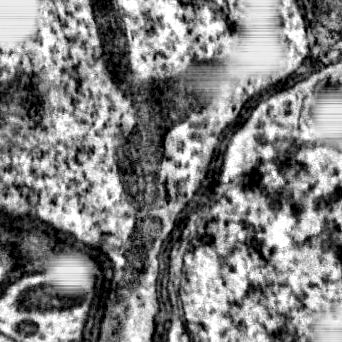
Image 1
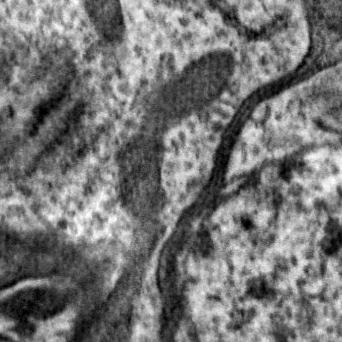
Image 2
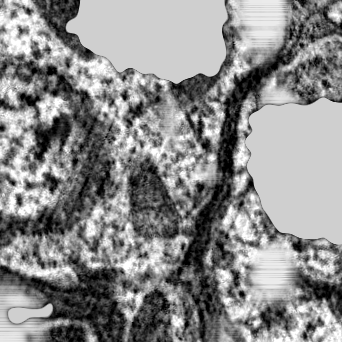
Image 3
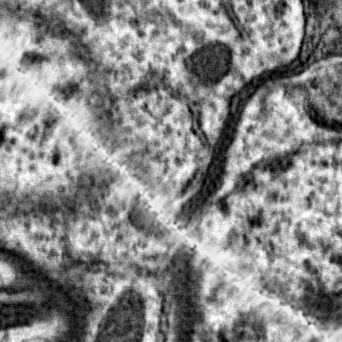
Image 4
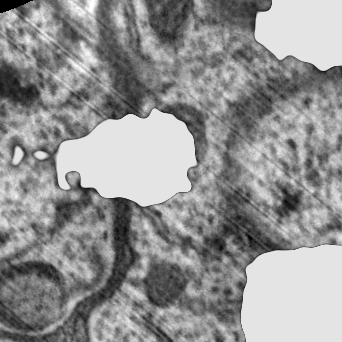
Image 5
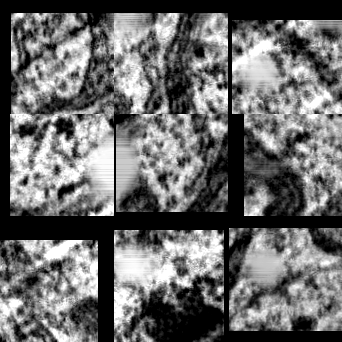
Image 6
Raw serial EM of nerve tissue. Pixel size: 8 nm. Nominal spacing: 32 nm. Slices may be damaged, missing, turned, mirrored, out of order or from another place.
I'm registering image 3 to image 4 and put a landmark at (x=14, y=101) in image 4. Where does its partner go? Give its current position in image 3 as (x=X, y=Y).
(x=0, y=138)

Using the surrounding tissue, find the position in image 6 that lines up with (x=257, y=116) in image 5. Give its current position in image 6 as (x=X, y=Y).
(x=76, y=187)

